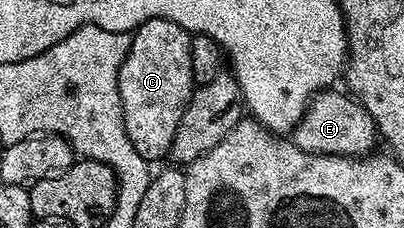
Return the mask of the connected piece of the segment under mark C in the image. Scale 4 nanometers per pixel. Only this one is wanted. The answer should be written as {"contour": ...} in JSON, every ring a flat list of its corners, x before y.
{"contour":[[145,19,133,32,130,48,126,54,124,65,120,65,118,88,124,113,124,129,128,129,128,141,136,145,136,153,147,161,166,159,170,154,172,137,176,137,176,125,180,125,180,117,184,117,184,109,195,89,194,70,192,69,192,53,190,52,191,32,185,31,167,19]]}

